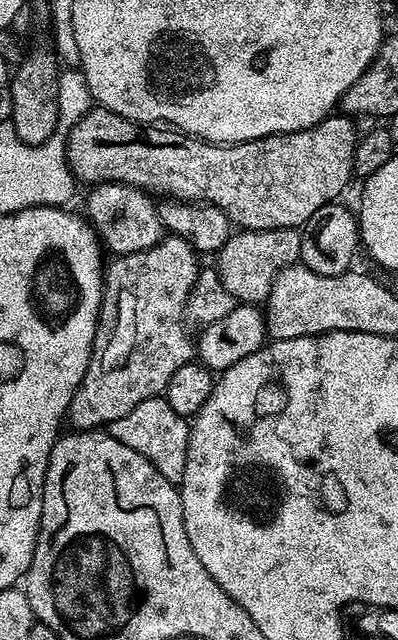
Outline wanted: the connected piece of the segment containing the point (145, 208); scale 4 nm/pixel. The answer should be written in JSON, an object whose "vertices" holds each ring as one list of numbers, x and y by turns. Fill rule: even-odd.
{"vertices":[[100,182,90,189,86,213,88,222,98,232,102,244,113,251,112,254,123,256,148,250,163,239,165,230,158,206,148,194,119,182]]}

